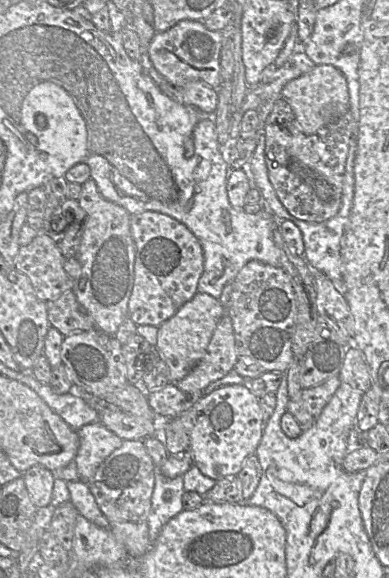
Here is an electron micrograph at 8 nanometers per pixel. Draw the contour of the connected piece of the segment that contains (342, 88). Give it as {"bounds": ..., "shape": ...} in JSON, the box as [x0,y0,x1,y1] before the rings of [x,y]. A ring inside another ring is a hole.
{"bounds":[282,64,350,134],"shape":[[[328,64],[315,65],[311,71],[288,82],[282,89],[282,97],[289,103],[299,128],[308,134],[317,132],[326,123],[343,116],[350,106],[345,76]]]}

